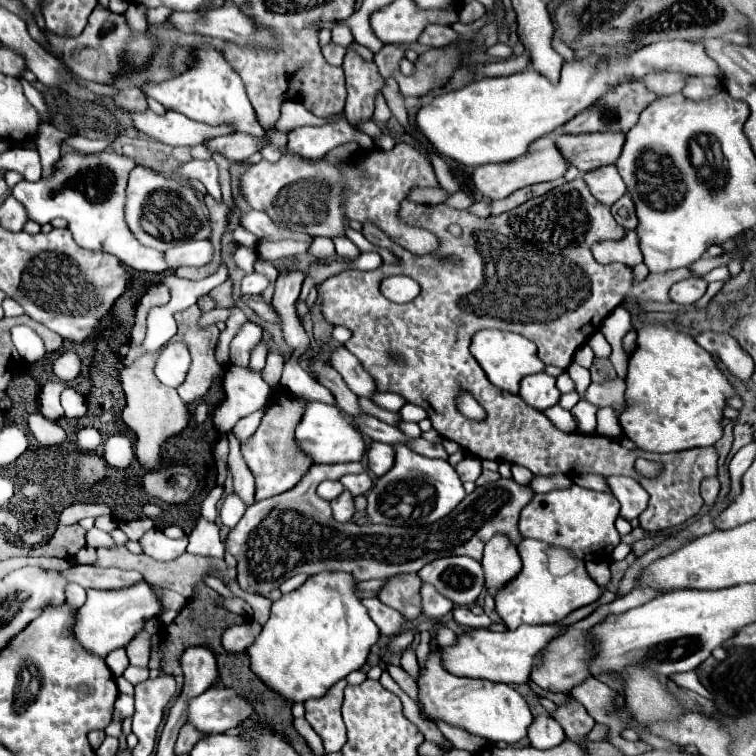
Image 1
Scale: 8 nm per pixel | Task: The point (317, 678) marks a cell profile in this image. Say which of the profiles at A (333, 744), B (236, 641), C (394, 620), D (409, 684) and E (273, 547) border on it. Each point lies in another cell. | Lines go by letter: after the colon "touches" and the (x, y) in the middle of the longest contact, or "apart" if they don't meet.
A: touches (325, 692)
B: touches (256, 637)
C: touches (370, 616)
D: apart
E: touches (337, 571)

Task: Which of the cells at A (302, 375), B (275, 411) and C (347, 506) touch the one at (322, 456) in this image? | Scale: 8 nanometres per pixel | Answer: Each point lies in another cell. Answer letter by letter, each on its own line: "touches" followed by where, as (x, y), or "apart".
A: touches (322, 402)
B: touches (297, 440)
C: apart

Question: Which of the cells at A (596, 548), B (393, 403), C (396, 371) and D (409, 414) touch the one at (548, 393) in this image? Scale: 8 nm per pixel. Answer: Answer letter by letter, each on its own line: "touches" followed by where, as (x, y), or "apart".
A: apart
B: apart
C: touches (529, 404)
D: apart

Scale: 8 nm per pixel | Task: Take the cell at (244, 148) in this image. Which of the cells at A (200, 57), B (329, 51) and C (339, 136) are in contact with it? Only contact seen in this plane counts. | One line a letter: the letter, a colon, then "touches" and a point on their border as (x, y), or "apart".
A: touches (250, 133)
B: apart
C: apart

